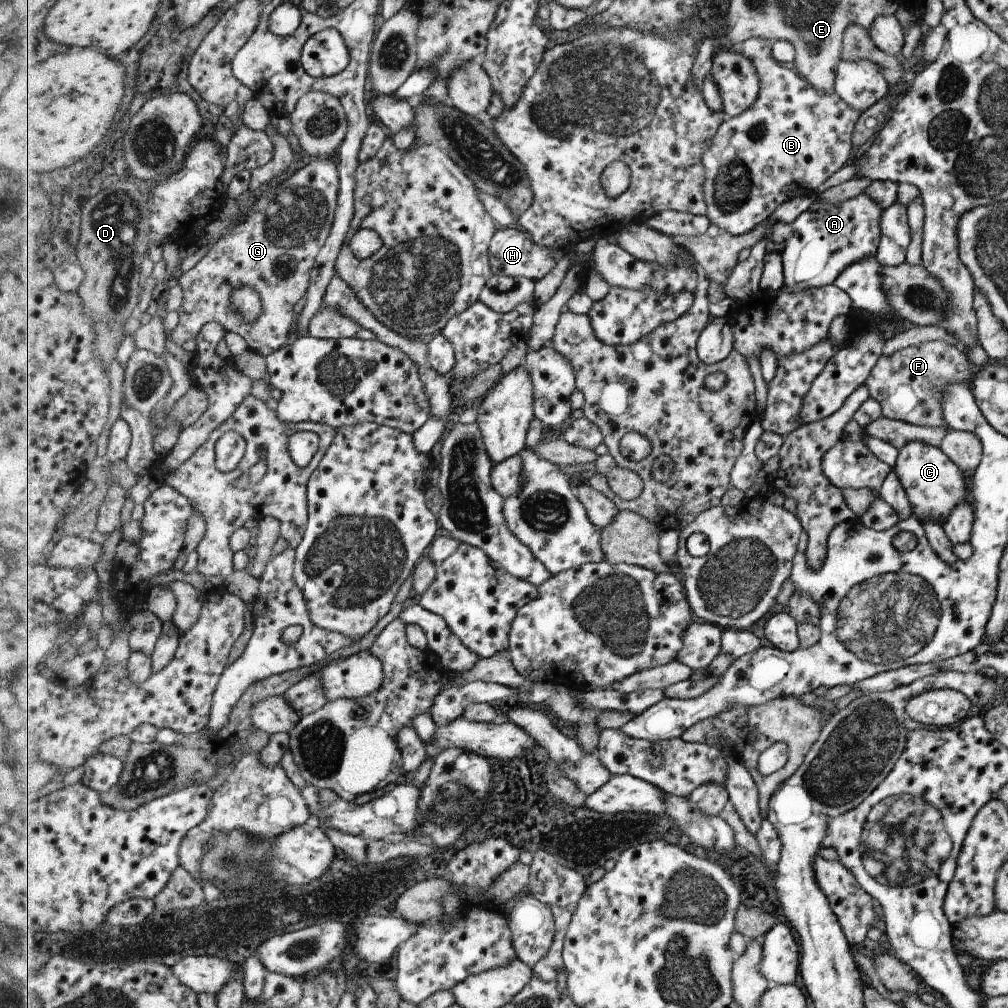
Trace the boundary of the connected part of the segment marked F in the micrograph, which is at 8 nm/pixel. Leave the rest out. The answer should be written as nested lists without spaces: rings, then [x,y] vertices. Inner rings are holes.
[[[925,341],[915,346],[898,350],[890,355],[881,355],[871,367],[865,379],[869,397],[874,398],[881,407],[881,414],[920,427],[946,427],[942,417],[942,400],[950,383],[969,382],[974,368],[963,350],[948,342]]]

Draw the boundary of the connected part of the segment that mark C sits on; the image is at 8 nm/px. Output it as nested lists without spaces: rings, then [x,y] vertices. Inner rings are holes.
[[[919,441],[908,442],[898,450],[891,468],[909,501],[912,516],[923,523],[933,521],[942,526],[956,505],[968,499],[969,490],[963,481],[964,474],[938,446],[926,445]]]

